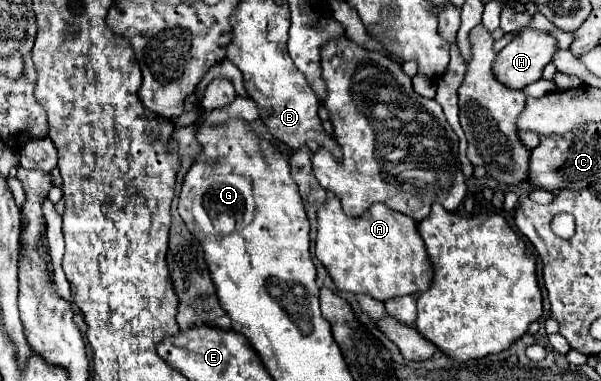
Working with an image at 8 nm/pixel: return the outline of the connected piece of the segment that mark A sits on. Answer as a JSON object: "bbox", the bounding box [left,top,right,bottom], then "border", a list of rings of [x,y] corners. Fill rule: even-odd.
{"bbox":[315,198,433,300],"border":[[[329,198],[319,208],[319,228],[315,240],[315,256],[331,274],[339,290],[353,294],[369,294],[375,300],[389,300],[405,294],[419,294],[429,288],[433,270],[425,252],[425,244],[417,234],[417,222],[409,216],[373,204],[361,216],[347,216],[339,198]]]}

